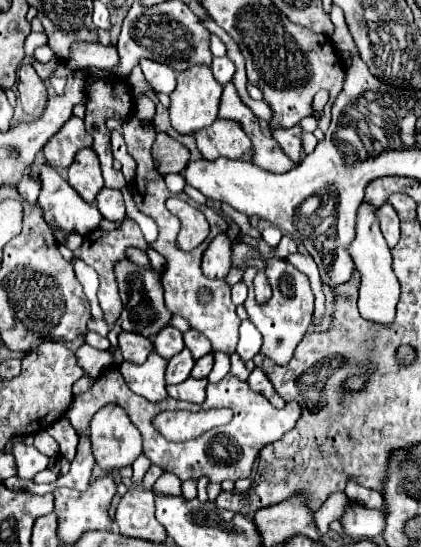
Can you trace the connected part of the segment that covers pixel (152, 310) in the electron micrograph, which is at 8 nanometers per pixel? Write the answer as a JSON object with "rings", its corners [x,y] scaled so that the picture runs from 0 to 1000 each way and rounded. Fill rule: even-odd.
{"rings":[[[287,473],[273,481],[273,510],[278,510],[283,539],[292,550],[292,572],[287,572],[283,587],[264,598],[264,631],[278,631],[278,612],[287,605],[316,605],[316,609],[335,609],[344,616],[363,616],[387,594],[401,590],[406,572],[392,565],[382,506],[373,495],[335,492],[311,473]]]}

